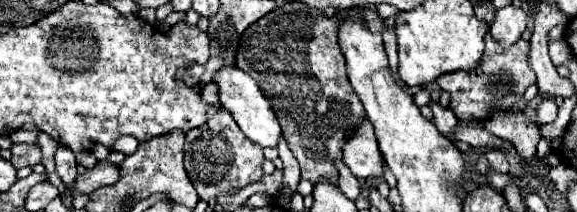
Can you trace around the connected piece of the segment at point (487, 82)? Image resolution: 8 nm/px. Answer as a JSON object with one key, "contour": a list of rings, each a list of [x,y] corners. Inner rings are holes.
{"contour":[[[492,35],[484,37],[484,57],[476,71],[460,71],[460,73],[446,73],[440,77],[438,85],[442,91],[450,93],[450,109],[464,123],[484,123],[492,117],[494,111],[512,111],[520,103],[524,91],[536,83],[536,73],[528,63],[530,41],[522,39],[516,41],[510,49],[502,49]]]}

